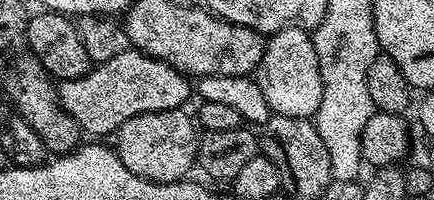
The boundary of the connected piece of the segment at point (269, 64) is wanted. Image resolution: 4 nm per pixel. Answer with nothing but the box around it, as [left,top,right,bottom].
[254,24,322,118]

